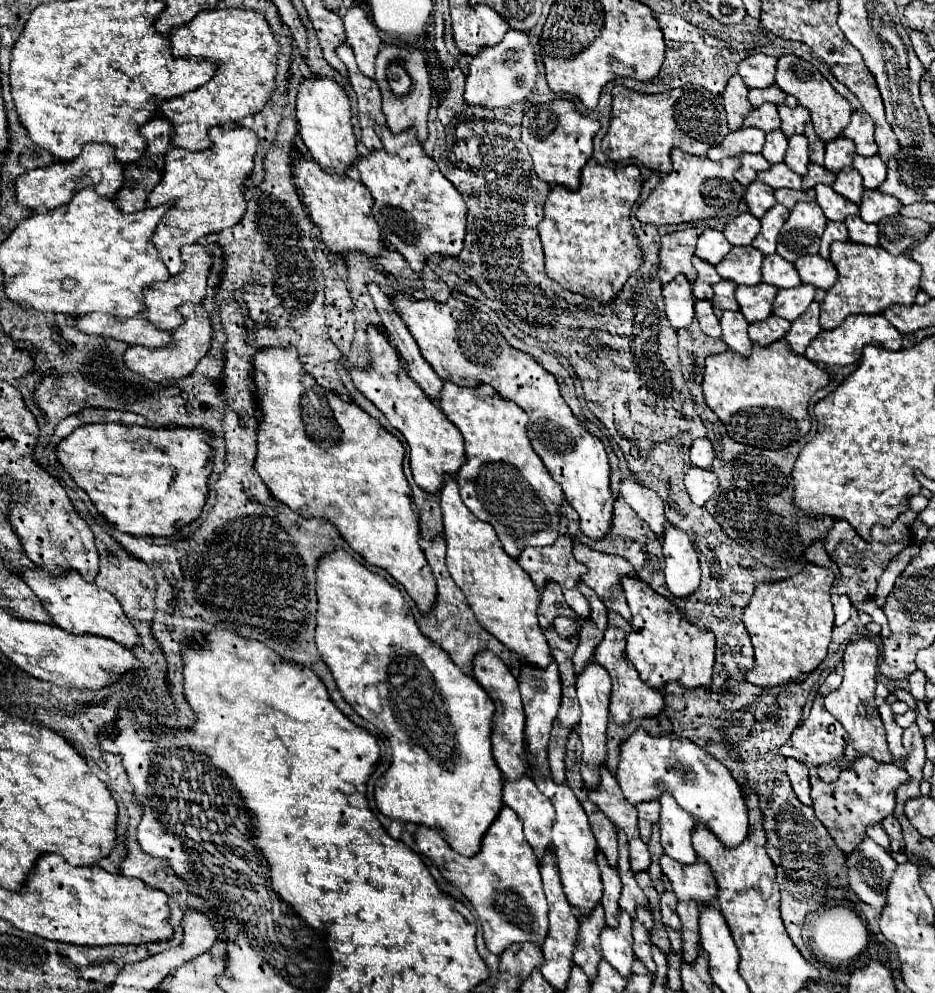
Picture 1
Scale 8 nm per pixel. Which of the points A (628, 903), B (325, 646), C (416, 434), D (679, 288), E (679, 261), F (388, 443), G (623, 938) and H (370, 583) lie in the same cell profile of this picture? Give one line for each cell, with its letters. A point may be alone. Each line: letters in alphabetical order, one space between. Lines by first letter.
A
B H
C
D
E
F
G

